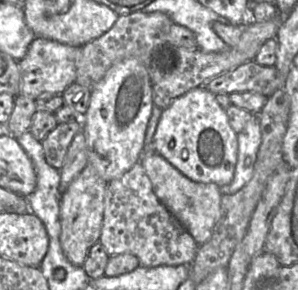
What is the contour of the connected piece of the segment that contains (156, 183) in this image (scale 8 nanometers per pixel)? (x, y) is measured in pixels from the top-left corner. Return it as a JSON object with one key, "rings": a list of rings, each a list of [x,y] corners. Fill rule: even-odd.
{"rings":[[[155,151],[143,153],[140,162],[160,202],[199,245],[207,242],[220,215],[220,201],[224,190],[215,183],[200,183],[190,180]]]}

